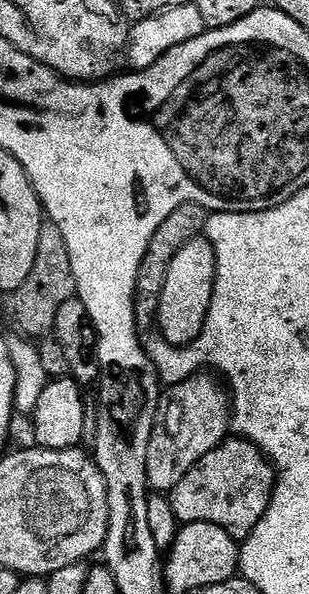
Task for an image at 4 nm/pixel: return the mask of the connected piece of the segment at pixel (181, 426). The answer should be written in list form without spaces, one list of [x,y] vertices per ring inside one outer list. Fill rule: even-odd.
[[[210,374],[190,376],[184,382],[169,385],[161,393],[146,463],[146,482],[155,493],[169,494],[176,482],[192,470],[194,463],[227,439],[231,431],[232,413],[227,389],[213,375],[206,375]]]

